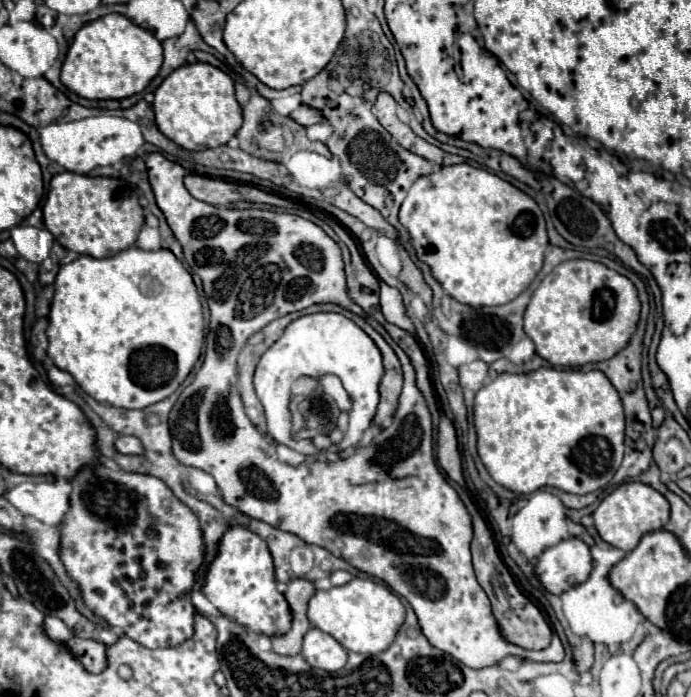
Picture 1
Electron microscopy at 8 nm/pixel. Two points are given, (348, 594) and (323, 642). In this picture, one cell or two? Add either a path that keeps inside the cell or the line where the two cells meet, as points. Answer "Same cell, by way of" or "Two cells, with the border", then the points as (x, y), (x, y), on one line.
Two cells, with the border (312, 626), (317, 627), (317, 629), (322, 629), (323, 631), (325, 631), (325, 633), (329, 633), (329, 635), (332, 635), (349, 653)

